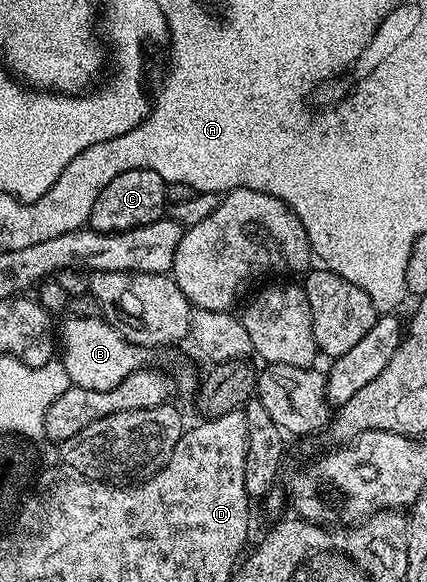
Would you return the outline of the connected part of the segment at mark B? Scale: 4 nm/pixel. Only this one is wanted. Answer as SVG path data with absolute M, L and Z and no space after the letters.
M68 316L61 329L61 364L66 369L72 385L86 390L112 390L136 369L144 368L150 361L150 350L129 343L104 318Z

